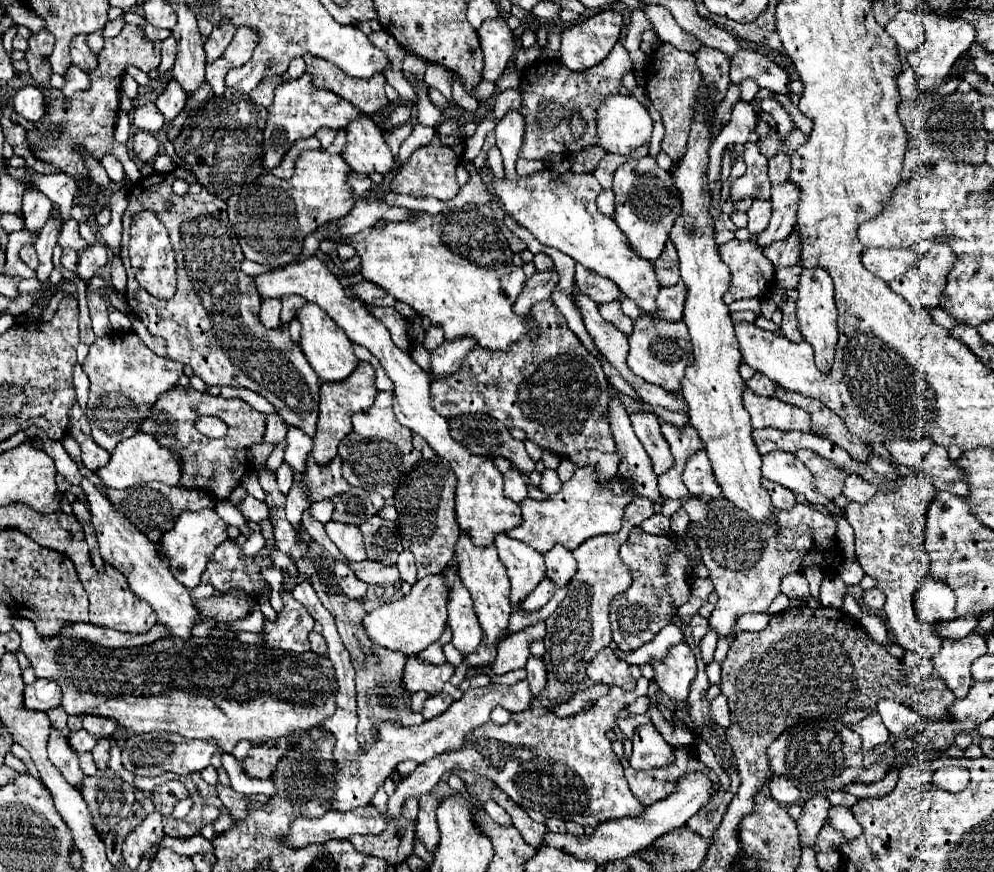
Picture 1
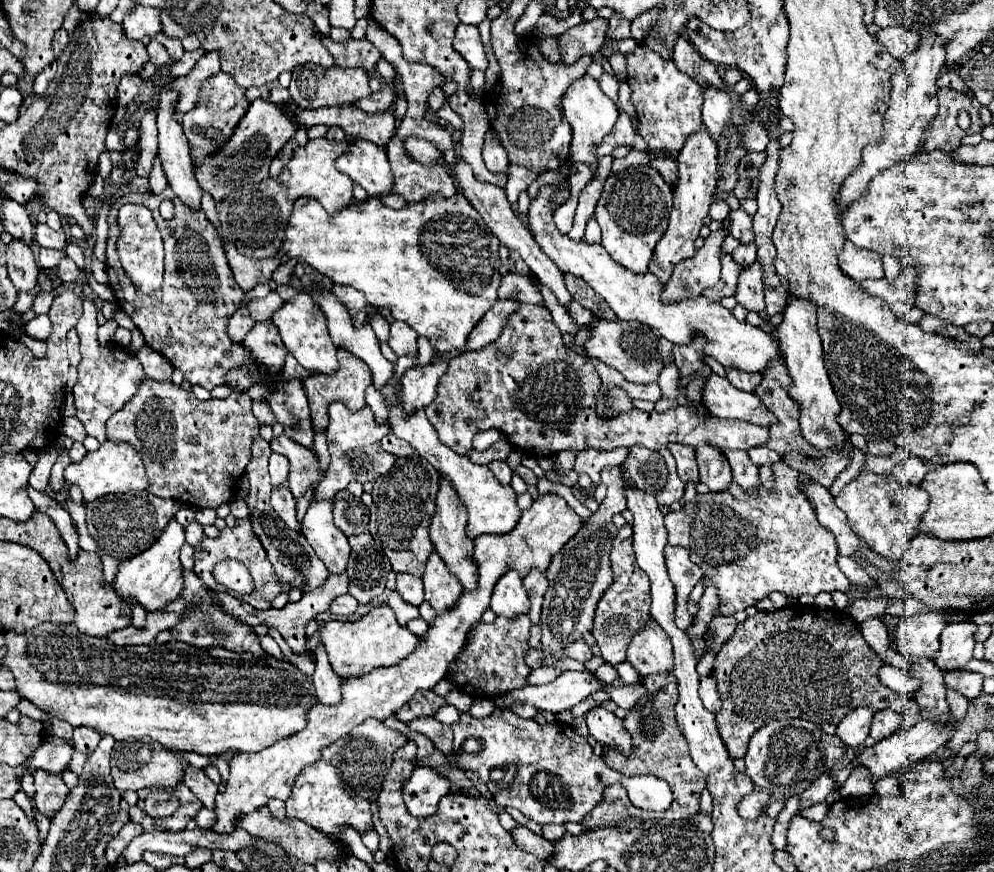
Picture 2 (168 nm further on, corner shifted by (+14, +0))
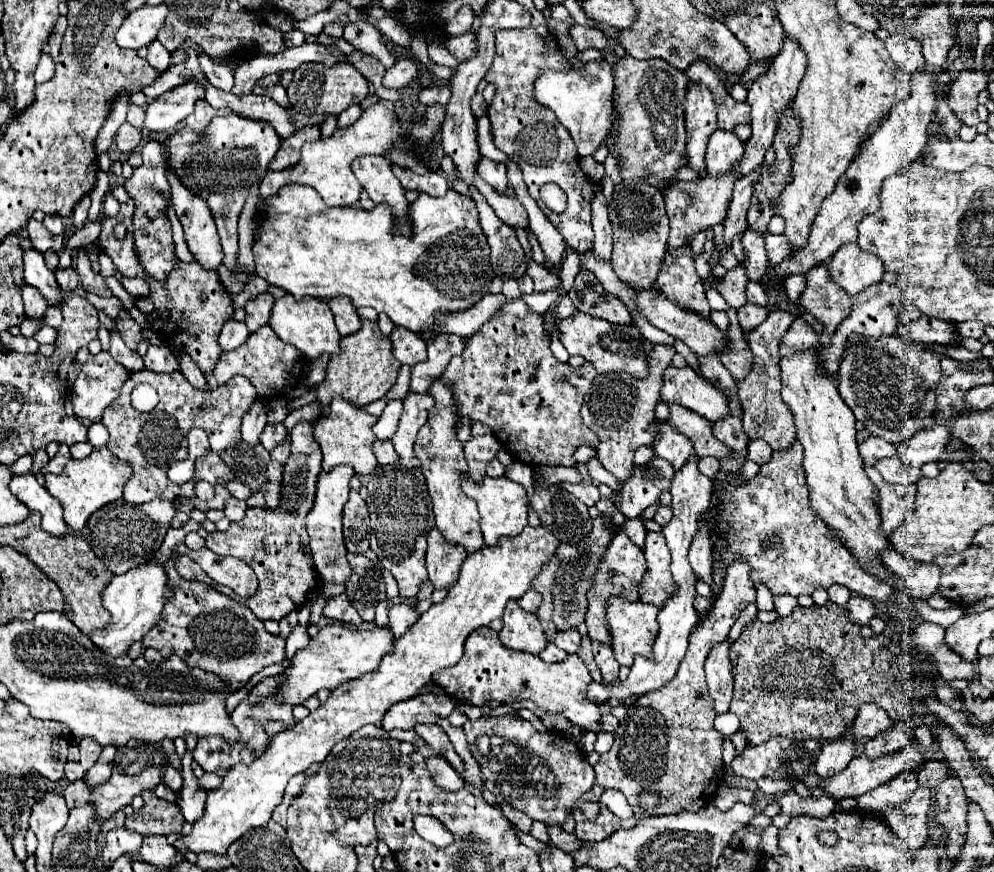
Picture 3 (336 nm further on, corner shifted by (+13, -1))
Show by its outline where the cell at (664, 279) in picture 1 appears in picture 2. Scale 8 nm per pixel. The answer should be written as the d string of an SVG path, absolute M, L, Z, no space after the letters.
M705 125L693 133L679 151L677 157L679 165L679 183L675 187L675 203L671 209L671 219L667 233L661 237L653 253L653 261L649 263L649 271L659 277L659 281L665 285L673 273L673 267L679 261L685 261L693 257L695 253L695 239L699 237L699 229L703 225L703 219L709 215L709 205L713 197L713 189L717 185L717 145L709 137Z

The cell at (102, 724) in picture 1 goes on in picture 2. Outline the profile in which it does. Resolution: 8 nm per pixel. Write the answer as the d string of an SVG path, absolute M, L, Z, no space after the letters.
M77 727L73 731L73 749L75 751L81 751L85 755L93 753L93 749L97 747L97 743L101 741L101 735L95 733L93 729L89 727Z

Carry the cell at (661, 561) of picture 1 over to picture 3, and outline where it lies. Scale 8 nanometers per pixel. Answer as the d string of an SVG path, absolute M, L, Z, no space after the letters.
M618 530L614 540L610 542L610 548L604 554L604 560L600 564L600 574L596 574L596 578L594 578L594 586L588 594L588 614L586 614L588 636L590 636L592 648L594 648L594 662L602 670L602 676L604 676L606 684L612 684L612 682L618 680L618 668L620 668L620 664L614 658L614 650L612 650L612 634L610 634L610 628L606 624L608 600L614 598L614 596L620 596L620 598L628 598L630 602L640 602L638 586L640 586L644 574L646 574L644 550L640 546L636 546L626 536L624 530Z

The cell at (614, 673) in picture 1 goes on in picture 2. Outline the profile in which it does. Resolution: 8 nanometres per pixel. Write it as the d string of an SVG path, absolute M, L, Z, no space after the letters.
M581 639L581 641L573 641L573 643L569 643L567 647L565 647L565 653L571 657L571 659L577 659L577 661L585 661L585 659L589 659L589 657L593 657L591 655L591 649L589 649L589 645Z

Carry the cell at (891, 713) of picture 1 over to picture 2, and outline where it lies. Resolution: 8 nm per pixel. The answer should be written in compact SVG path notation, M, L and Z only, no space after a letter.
M877 711L875 713L875 719L871 723L871 737L873 741L881 741L893 733L897 733L901 729L901 723L903 723L903 717L895 711Z

